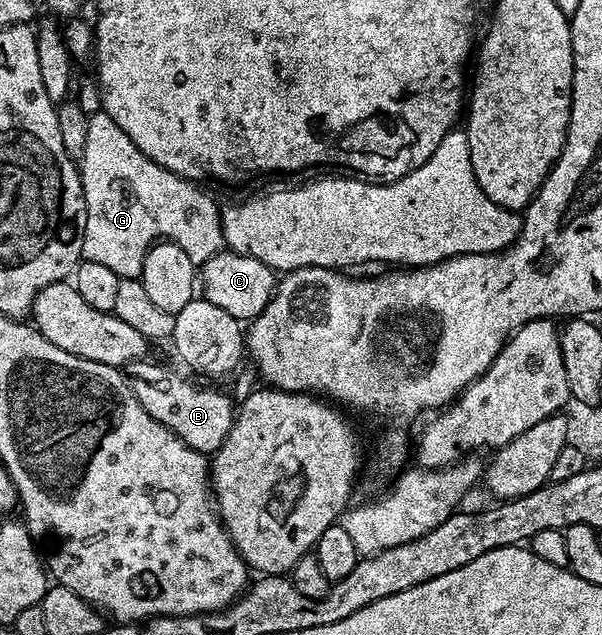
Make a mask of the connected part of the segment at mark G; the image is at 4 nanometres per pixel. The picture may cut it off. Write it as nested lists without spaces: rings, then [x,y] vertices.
[[[103,111],[93,112],[90,116],[89,132],[86,135],[86,146],[83,150],[83,157],[78,161],[80,168],[80,181],[83,189],[84,196],[86,197],[87,205],[87,225],[86,233],[83,234],[83,260],[99,263],[105,265],[105,267],[111,269],[116,273],[120,279],[137,279],[142,274],[143,263],[145,255],[151,248],[151,246],[161,240],[167,240],[176,242],[182,250],[188,255],[190,261],[194,263],[196,267],[203,266],[205,261],[209,260],[210,257],[216,255],[220,251],[225,250],[226,241],[224,235],[224,226],[221,225],[222,211],[221,208],[217,207],[215,201],[202,190],[193,180],[184,179],[178,177],[177,174],[170,173],[169,170],[162,169],[154,161],[150,161],[148,157],[136,145],[130,140],[130,137],[126,133],[122,132],[122,129],[115,124],[114,119]]]

